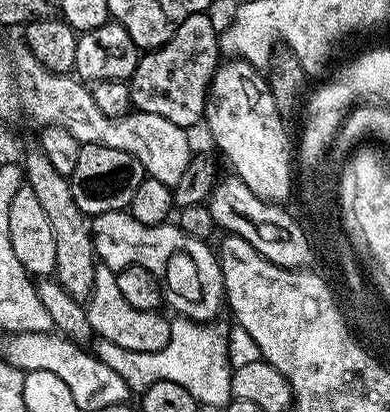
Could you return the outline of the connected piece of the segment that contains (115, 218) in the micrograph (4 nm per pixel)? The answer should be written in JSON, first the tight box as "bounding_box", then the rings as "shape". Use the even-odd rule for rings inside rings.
{"bounding_box":[91,209,225,323],"shape":[[[128,209],[116,210],[115,212],[103,212],[92,219],[91,229],[93,231],[93,250],[96,252],[100,265],[112,270],[124,270],[127,266],[142,266],[147,268],[157,277],[161,283],[164,294],[163,302],[167,307],[177,310],[180,317],[192,318],[195,322],[212,323],[213,318],[220,312],[225,302],[225,285],[221,275],[221,263],[217,261],[214,247],[204,238],[196,238],[181,230],[177,224],[162,224],[159,226],[148,226],[139,224],[135,216]]]}

